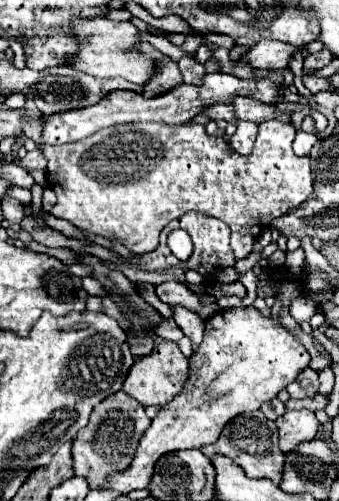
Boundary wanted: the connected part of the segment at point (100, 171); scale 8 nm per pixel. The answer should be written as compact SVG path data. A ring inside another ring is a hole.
M278 120L262 122L258 140L252 156L242 156L228 152L222 138L210 138L202 124L118 124L112 128L102 128L100 132L62 146L44 146L48 158L48 186L58 196L52 214L56 218L68 220L80 230L100 234L104 238L116 238L134 254L146 254L156 250L156 242L164 226L188 210L200 210L226 222L232 230L232 250L236 258L246 258L254 250L254 242L266 230L274 218L282 216L290 208L300 206L312 194L312 168L310 156L296 156L292 152L294 126L282 124Z

